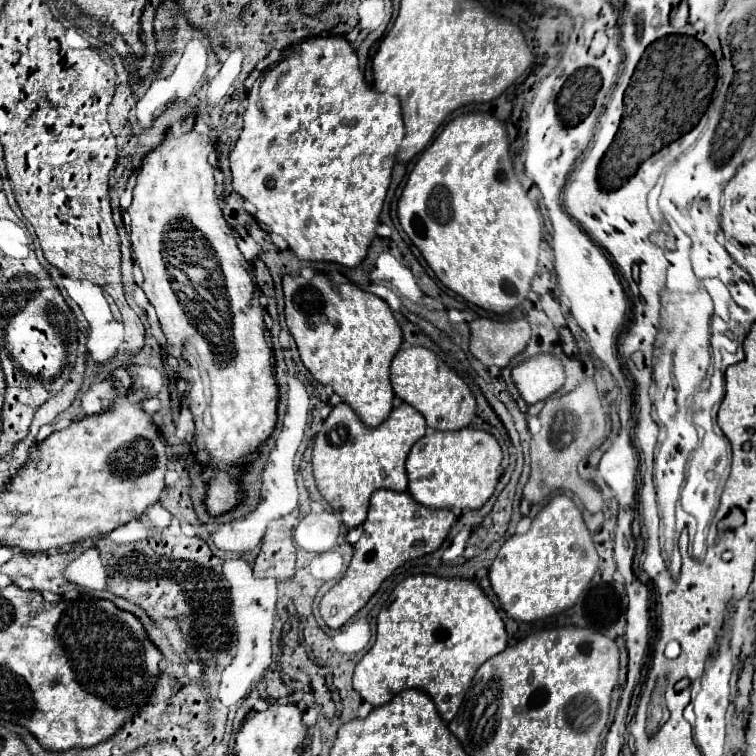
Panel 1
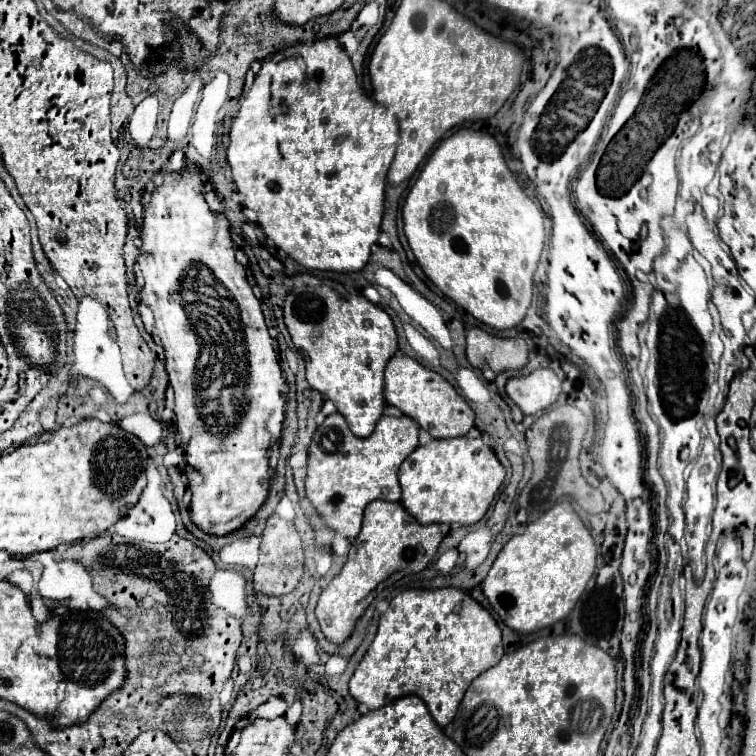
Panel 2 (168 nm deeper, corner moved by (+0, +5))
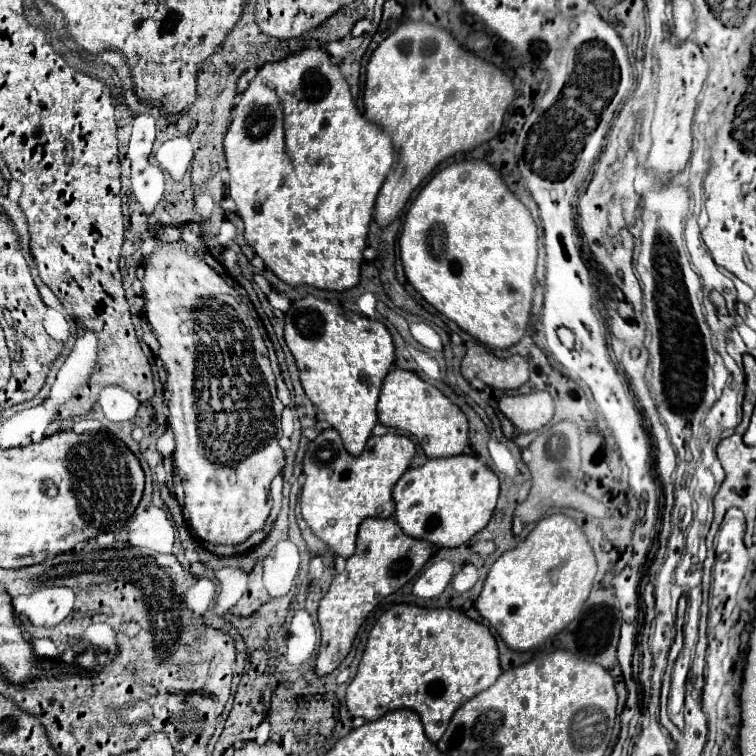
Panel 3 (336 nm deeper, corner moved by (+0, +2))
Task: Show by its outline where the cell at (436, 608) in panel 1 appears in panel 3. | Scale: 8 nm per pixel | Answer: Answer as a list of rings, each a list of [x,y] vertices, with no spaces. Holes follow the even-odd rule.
[[[398,603],[382,613],[372,627],[358,673],[346,689],[346,705],[352,717],[364,717],[366,721],[380,719],[390,709],[412,709],[420,715],[428,739],[436,743],[444,735],[454,711],[476,693],[488,689],[500,673],[498,645],[486,625],[466,617],[458,609],[424,609]]]

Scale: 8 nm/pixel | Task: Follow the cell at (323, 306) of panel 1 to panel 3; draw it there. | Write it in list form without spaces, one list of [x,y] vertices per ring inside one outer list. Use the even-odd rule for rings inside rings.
[[[306,295],[300,301],[292,301],[286,313],[284,339],[300,369],[300,381],[306,395],[316,405],[316,409],[324,415],[324,419],[340,433],[346,451],[350,455],[360,455],[368,437],[372,435],[374,425],[378,423],[376,405],[378,405],[378,393],[382,381],[388,375],[390,367],[394,365],[394,343],[390,331],[382,321],[356,315],[344,309],[342,305],[332,305],[330,301],[318,299],[314,295]]]

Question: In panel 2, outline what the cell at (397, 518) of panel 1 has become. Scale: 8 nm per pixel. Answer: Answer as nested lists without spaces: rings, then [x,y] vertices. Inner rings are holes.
[[[370,502],[364,510],[362,530],[352,542],[344,568],[320,594],[316,618],[324,636],[332,644],[342,646],[378,592],[392,586],[406,574],[424,570],[436,556],[440,542],[440,526],[420,526],[400,502]]]

